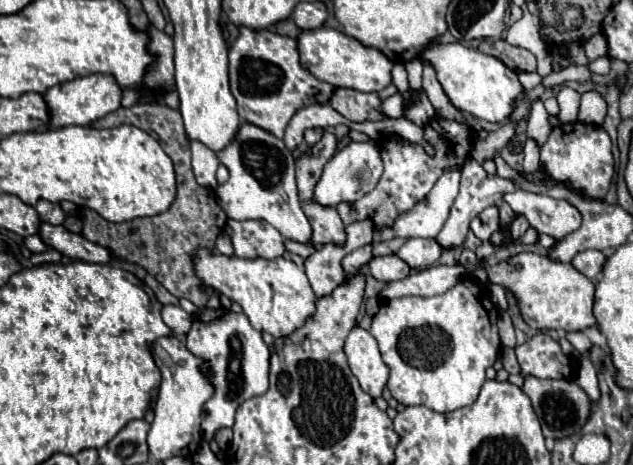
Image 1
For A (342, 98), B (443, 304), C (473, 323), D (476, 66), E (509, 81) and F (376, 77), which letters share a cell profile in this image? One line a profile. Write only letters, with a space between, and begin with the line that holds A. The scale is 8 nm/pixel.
A
B C
D E
F

